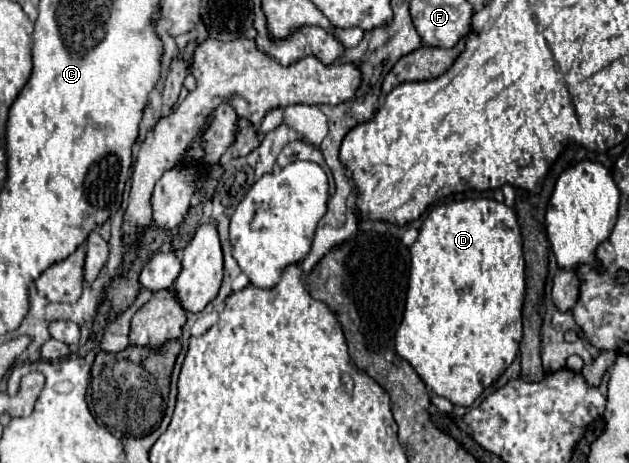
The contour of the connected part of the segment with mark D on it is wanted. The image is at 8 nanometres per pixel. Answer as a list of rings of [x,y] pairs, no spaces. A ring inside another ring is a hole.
[[[460,199],[460,201],[450,201],[436,205],[428,217],[424,219],[420,227],[420,235],[416,243],[410,247],[412,255],[412,267],[410,267],[410,285],[408,285],[408,297],[406,297],[406,309],[404,309],[404,319],[402,325],[396,333],[396,353],[404,357],[416,373],[422,377],[422,381],[428,385],[430,391],[434,391],[440,397],[446,397],[452,401],[452,405],[462,405],[470,407],[486,387],[490,387],[502,373],[504,369],[514,361],[518,353],[518,343],[522,339],[522,308],[525,299],[525,261],[522,257],[522,237],[520,237],[520,227],[514,215],[514,209],[496,201],[496,199]]]

